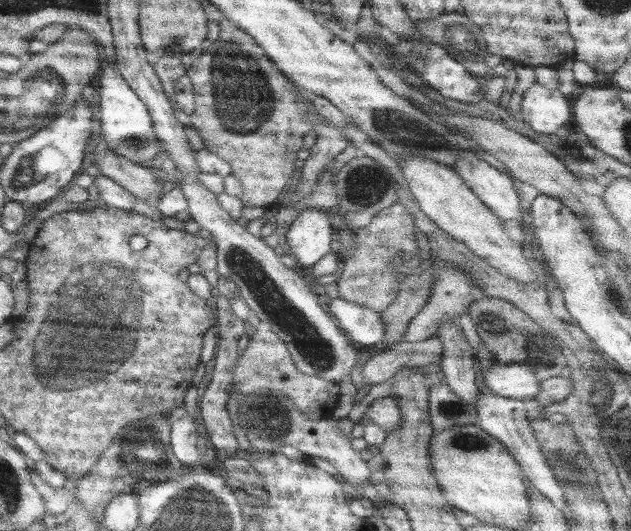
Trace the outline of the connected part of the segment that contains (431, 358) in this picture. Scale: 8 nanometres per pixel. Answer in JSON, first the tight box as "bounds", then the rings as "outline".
{"bounds":[361,336,443,386],"outline":[[[437,336],[413,342],[401,341],[367,360],[361,376],[366,386],[381,384],[403,367],[440,364],[443,353],[443,343]]]}

